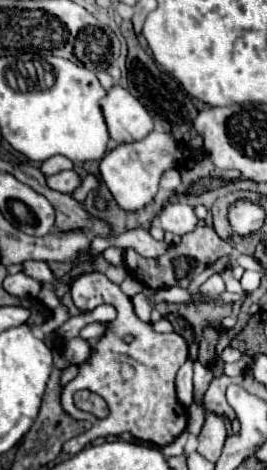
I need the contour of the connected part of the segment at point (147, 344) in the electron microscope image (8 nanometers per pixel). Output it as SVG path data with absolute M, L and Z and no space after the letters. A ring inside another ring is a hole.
M91 272L79 276L71 286L71 296L75 306L81 308L83 314L93 312L101 304L111 304L117 310L117 318L105 324L107 330L97 340L91 356L83 364L79 364L79 374L65 386L65 392L61 392L63 410L75 420L89 420L93 424L91 430L67 440L63 444L63 450L67 454L77 454L99 436L123 432L131 432L133 438L151 442L161 448L171 444L187 428L187 412L185 408L181 408L175 396L175 374L187 360L187 342L183 340L183 336L175 332L155 332L151 322L139 320L133 310L131 298L123 294L115 282L107 280L105 274ZM125 336L133 336L133 342L123 342ZM77 390L91 390L99 394L109 406L109 416L97 418L79 410L73 400L73 394Z

